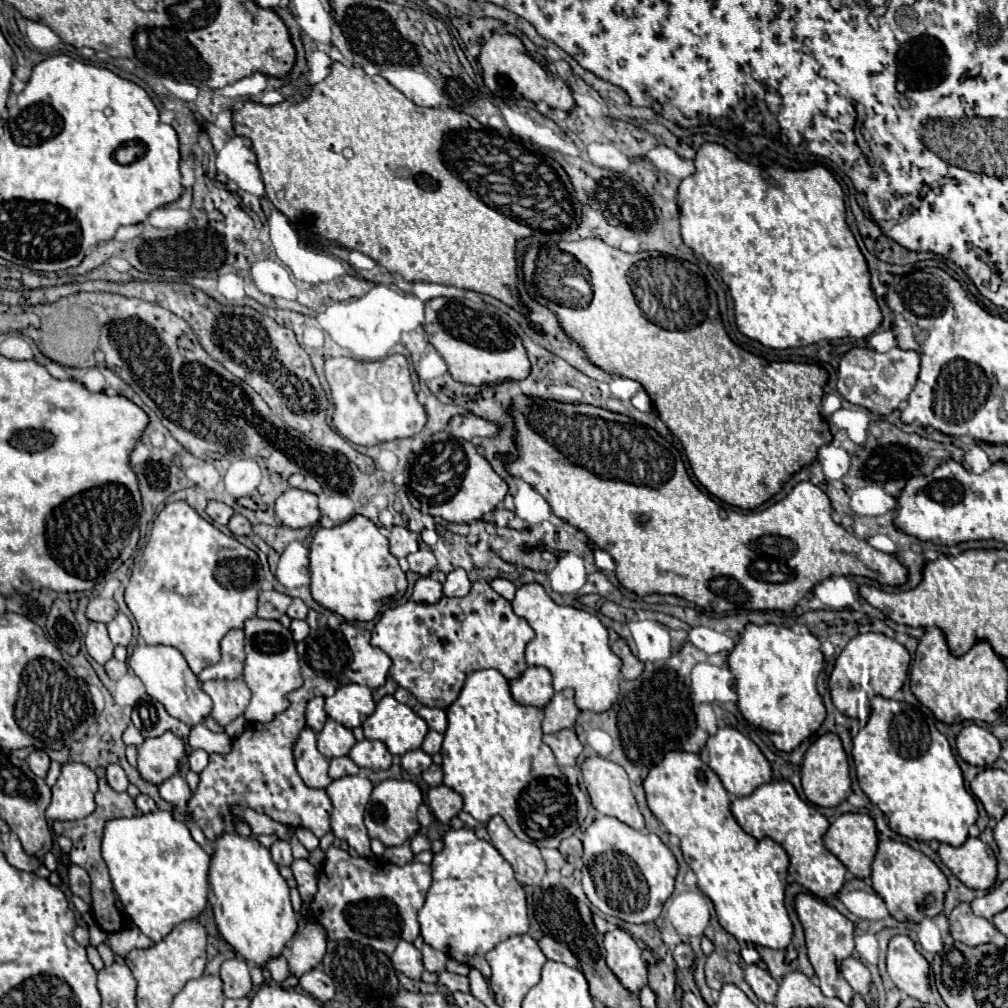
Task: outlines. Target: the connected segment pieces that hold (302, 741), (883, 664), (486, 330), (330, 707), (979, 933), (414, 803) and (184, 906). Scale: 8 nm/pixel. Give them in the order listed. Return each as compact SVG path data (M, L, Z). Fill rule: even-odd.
M304 728L294 742L294 760L300 778L310 788L328 788L332 778L328 776L328 758L324 758L316 748L316 732Z
M874 632L854 636L842 650L842 654L836 658L834 670L830 674L828 686L834 706L842 714L858 718L860 727L864 727L869 717L868 705L872 696L880 694L884 698L892 698L902 688L908 674L908 666L910 666L910 654L900 642Z
M448 298L426 302L426 322L430 344L448 364L448 372L462 384L482 386L504 380L524 380L530 374L530 360L514 328L490 310L472 310Z
M360 684L340 686L334 696L326 698L326 714L328 714L332 720L336 720L336 722L340 722L342 726L346 726L346 728L356 728L356 726L360 726L360 724L374 712L374 706L376 706L376 704L374 704L374 700L372 700L372 690L366 688L366 686L360 686Z
M958 904L950 914L950 934L954 940L968 946L980 946L996 936L996 926L990 920L974 916L970 904Z
M384 780L374 786L370 802L366 806L364 824L368 828L370 838L382 840L386 846L400 846L404 840L418 834L420 824L416 820L416 810L422 804L420 788L410 780Z
M156 810L134 818L110 820L102 838L102 858L126 914L154 942L170 934L176 924L196 920L208 904L210 856L172 812Z

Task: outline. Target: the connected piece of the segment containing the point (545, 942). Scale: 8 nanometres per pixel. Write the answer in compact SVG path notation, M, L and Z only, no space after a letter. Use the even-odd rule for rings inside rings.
M544 936L544 938L540 940L540 946L542 946L546 958L550 958L550 960L554 960L554 962L562 962L562 964L566 964L566 966L570 966L570 968L580 968L578 958L576 958L566 946L558 944L556 940Z

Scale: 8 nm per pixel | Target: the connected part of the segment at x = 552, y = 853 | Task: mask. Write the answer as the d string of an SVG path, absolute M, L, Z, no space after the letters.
M544 848L542 850L542 856L546 860L546 866L552 868L552 870L560 870L564 866L564 858L558 850L550 850L550 848Z

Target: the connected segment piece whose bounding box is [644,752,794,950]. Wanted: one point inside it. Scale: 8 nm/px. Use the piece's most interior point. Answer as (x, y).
(746, 879)

